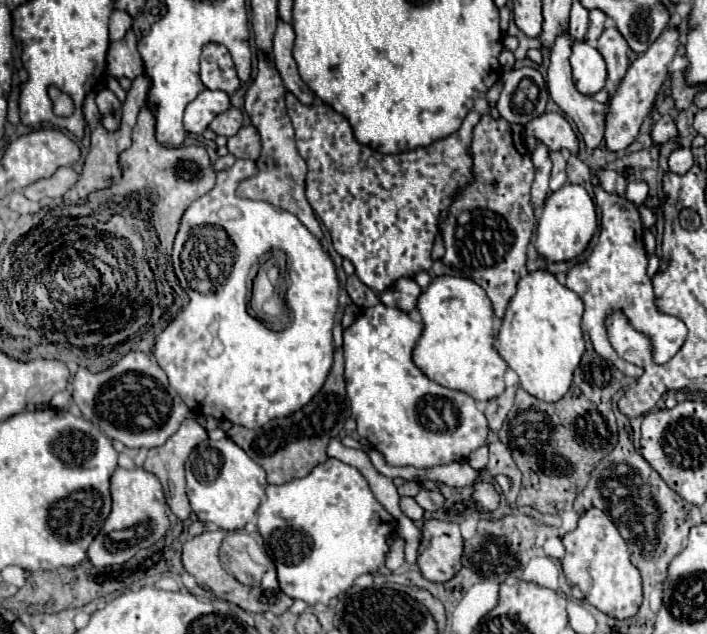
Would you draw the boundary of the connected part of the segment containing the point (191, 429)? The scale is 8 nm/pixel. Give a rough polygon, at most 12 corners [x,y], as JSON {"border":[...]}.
{"border":[[196,416],[158,448],[144,466],[160,478],[176,518],[190,516],[184,462],[206,430]]}

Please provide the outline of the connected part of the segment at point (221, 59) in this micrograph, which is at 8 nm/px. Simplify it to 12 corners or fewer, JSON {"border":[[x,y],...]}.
{"border":[[202,48],[200,76],[208,90],[232,96],[240,88],[230,52]]}

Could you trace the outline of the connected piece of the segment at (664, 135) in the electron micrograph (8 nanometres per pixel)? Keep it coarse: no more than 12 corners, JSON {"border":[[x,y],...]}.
{"border":[[670,116],[652,126],[652,140],[664,144],[678,134]]}

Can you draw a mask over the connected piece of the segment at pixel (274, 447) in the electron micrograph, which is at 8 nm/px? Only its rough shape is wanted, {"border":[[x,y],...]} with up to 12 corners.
{"border":[[344,354],[298,412],[232,438],[268,484],[306,476],[350,418]]}

